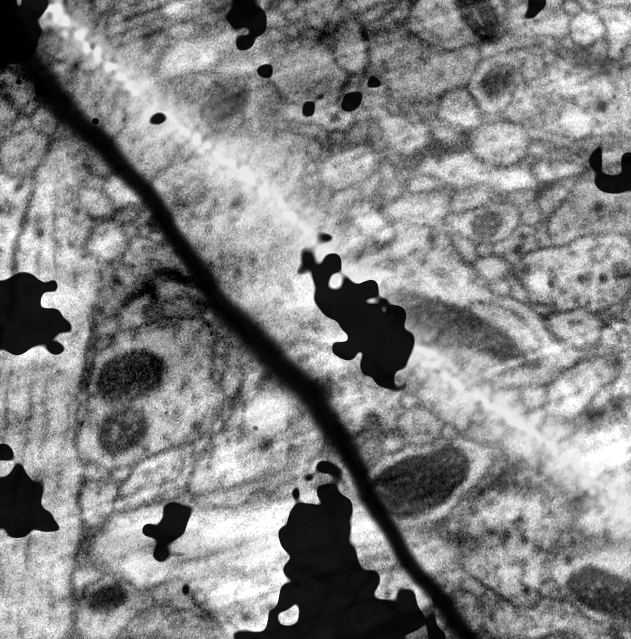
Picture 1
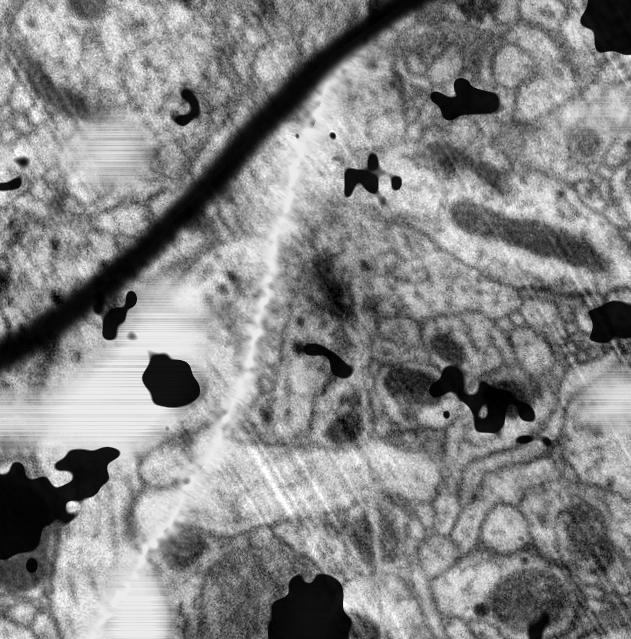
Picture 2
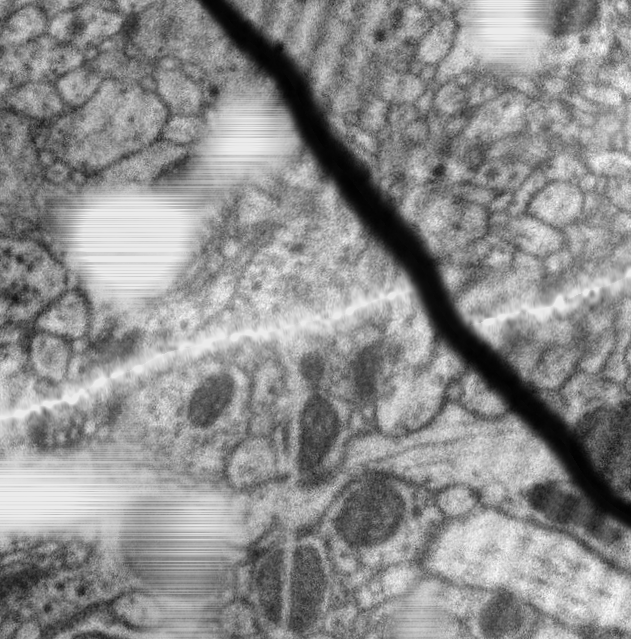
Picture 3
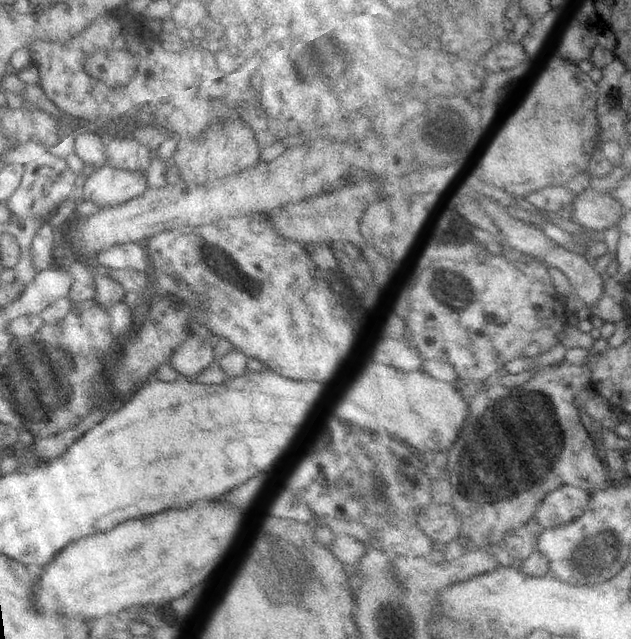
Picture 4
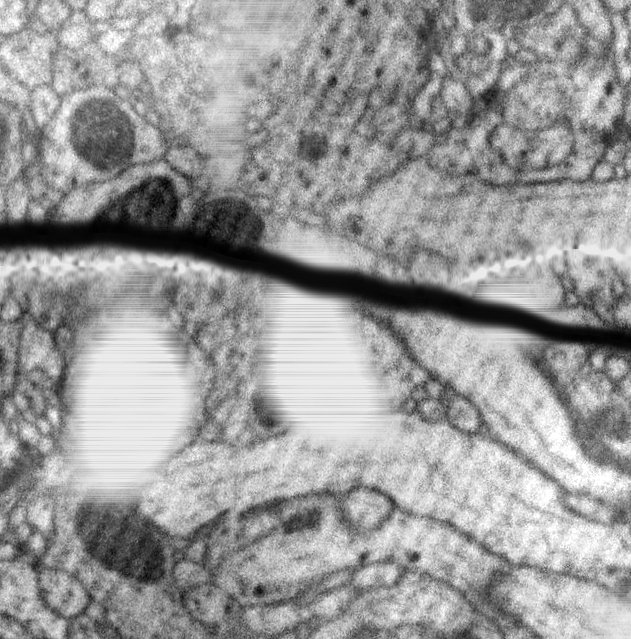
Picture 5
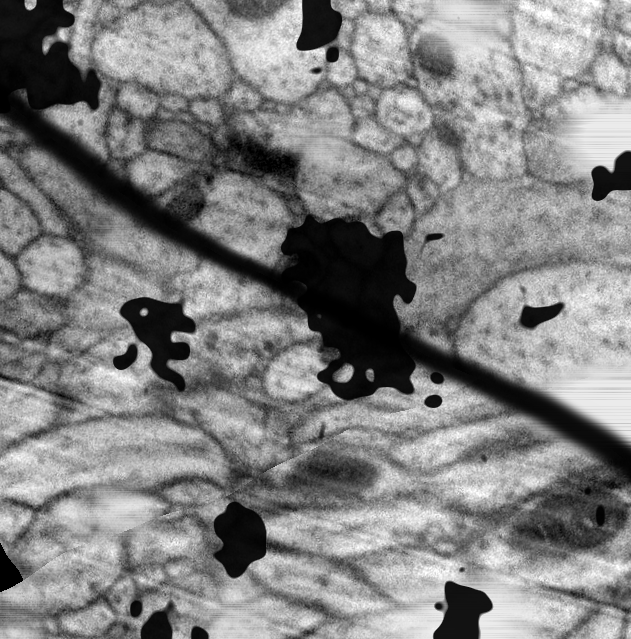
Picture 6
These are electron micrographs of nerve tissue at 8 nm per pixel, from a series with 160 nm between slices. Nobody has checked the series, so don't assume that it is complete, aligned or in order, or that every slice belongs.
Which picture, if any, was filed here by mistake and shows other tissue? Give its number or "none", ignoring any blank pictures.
6

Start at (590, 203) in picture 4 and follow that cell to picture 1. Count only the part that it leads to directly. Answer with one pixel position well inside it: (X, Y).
(581, 328)

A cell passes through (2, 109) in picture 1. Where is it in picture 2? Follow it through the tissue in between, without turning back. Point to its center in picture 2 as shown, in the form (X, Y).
(5, 171)

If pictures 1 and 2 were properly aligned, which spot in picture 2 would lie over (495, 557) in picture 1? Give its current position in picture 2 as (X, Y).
(608, 459)

